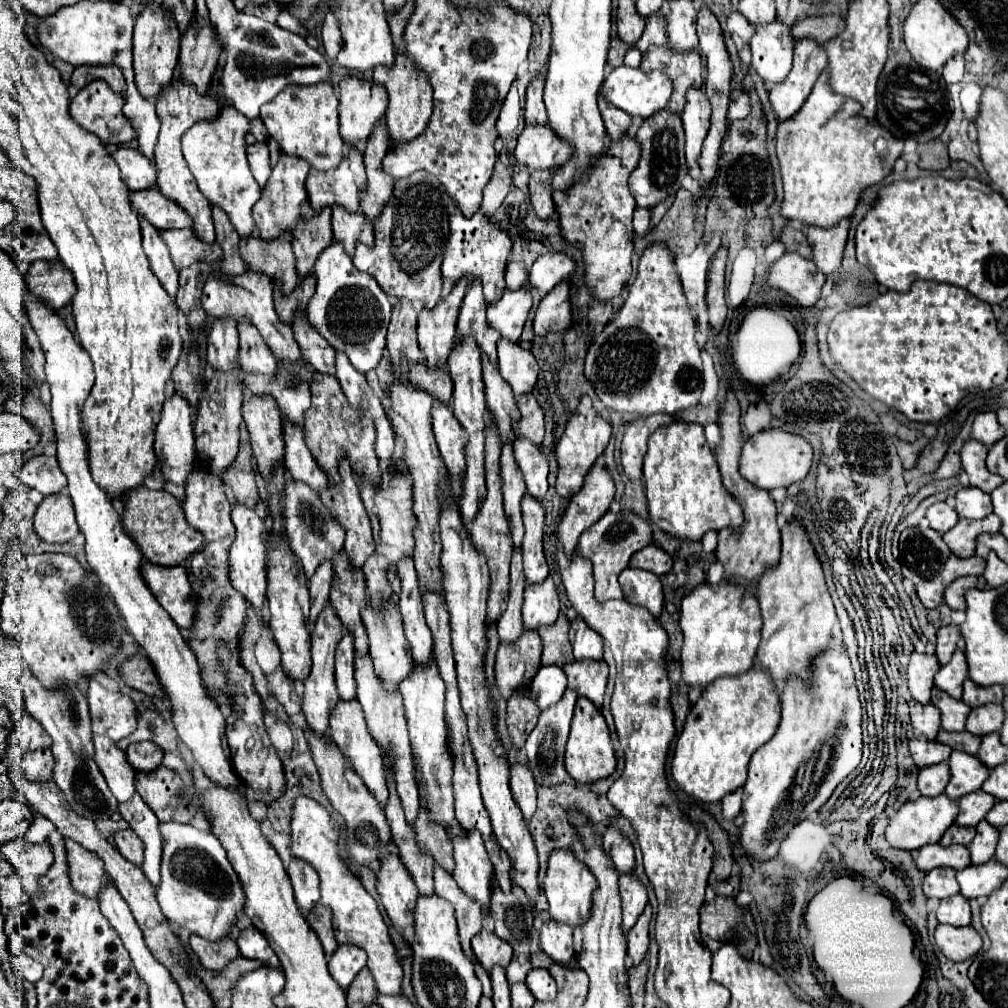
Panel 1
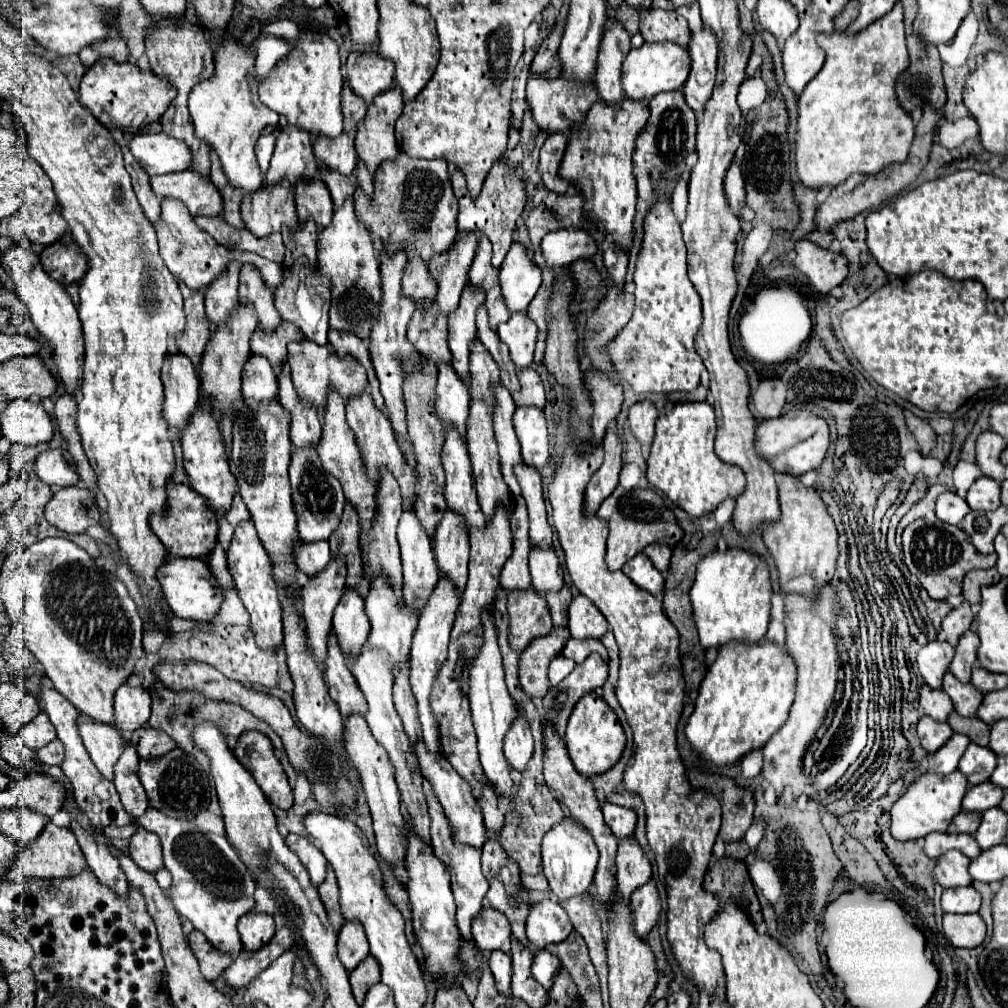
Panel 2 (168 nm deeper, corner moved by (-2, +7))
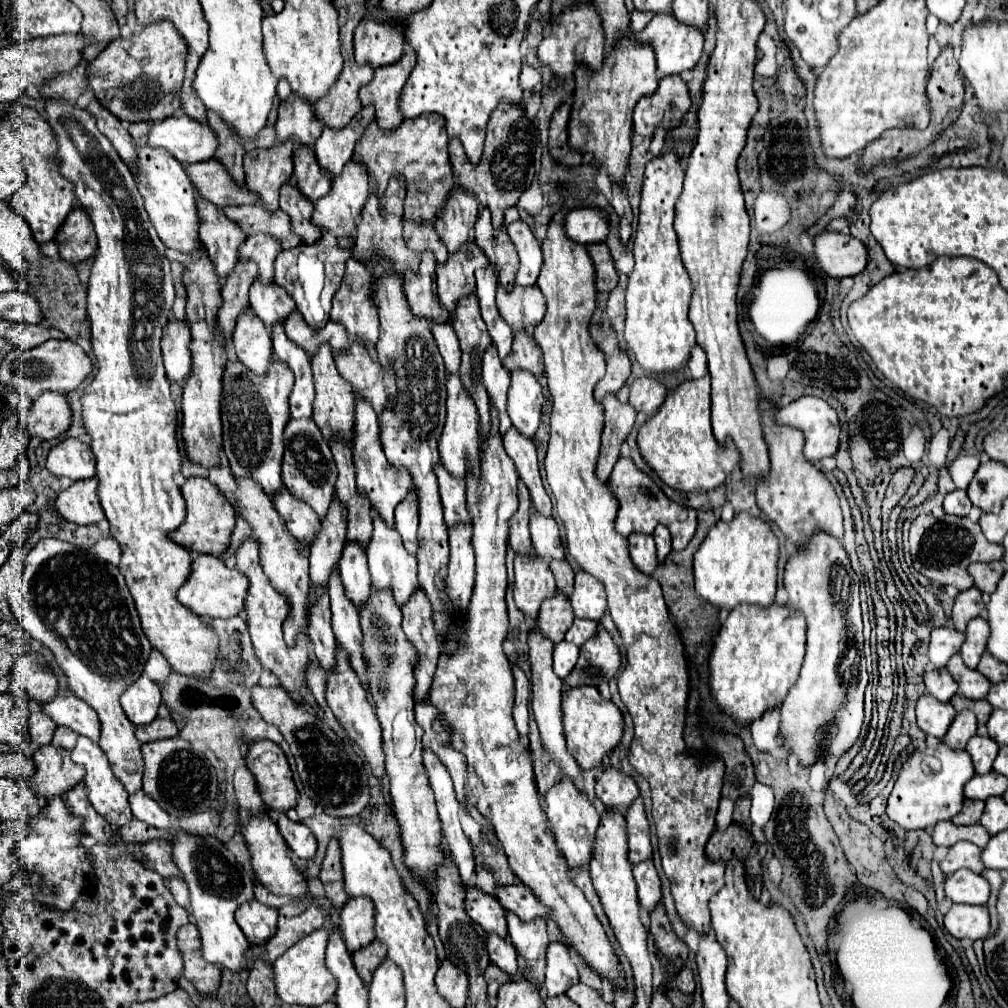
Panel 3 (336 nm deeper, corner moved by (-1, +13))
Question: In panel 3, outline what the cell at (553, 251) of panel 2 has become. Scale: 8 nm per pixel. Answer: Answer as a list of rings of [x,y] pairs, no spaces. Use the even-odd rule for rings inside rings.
[[[579,208],[565,218],[567,236],[579,244],[605,242],[609,234],[609,218],[599,208]]]

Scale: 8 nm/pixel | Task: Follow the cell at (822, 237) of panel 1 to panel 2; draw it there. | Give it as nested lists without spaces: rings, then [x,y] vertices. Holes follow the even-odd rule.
[[[930,108],[924,110],[924,116],[922,116],[920,126],[918,126],[918,130],[916,130],[914,144],[912,144],[912,148],[910,148],[910,156],[908,156],[908,160],[906,160],[904,164],[892,166],[892,168],[884,170],[884,174],[880,174],[880,176],[860,176],[860,174],[854,174],[854,176],[850,176],[844,184],[836,186],[836,188],[830,192],[830,196],[826,198],[826,202],[824,202],[822,206],[818,206],[816,218],[814,218],[816,226],[822,228],[822,230],[826,230],[826,232],[830,232],[832,226],[836,226],[836,224],[840,224],[840,222],[846,222],[846,220],[854,218],[856,214],[860,214],[860,212],[864,212],[864,210],[868,210],[868,208],[878,208],[880,204],[884,204],[884,202],[888,202],[890,198],[898,196],[898,192],[900,192],[902,188],[906,188],[908,184],[912,184],[912,182],[916,180],[916,176],[922,172],[922,168],[926,166],[926,162],[928,162],[928,154],[930,154],[930,148],[932,148],[934,124],[936,124],[938,118],[942,118],[942,114],[938,114],[938,112],[930,110]]]

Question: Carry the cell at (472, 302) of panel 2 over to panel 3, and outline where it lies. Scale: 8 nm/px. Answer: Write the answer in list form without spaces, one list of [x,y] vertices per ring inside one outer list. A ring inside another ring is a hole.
[[[471,238],[467,248],[455,252],[457,256],[449,256],[445,264],[437,266],[437,288],[439,300],[443,306],[453,312],[459,298],[471,294],[475,290],[475,270],[487,268],[487,256],[479,252],[479,246]]]

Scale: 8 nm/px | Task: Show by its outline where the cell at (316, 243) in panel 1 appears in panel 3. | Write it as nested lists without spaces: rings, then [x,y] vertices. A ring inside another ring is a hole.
[[[295,148],[293,152],[293,176],[297,182],[297,188],[301,194],[305,194],[309,200],[317,200],[325,196],[331,190],[331,176],[319,168],[319,162],[315,160],[315,152],[309,148]]]

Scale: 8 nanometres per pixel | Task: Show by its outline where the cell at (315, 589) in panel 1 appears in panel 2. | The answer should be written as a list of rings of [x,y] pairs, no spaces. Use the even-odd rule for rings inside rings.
[[[298,542],[294,546],[296,550],[296,564],[300,566],[300,570],[306,574],[306,576],[316,576],[320,574],[328,562],[330,562],[330,548],[328,548],[328,542],[314,542],[314,544],[304,544],[304,542]]]

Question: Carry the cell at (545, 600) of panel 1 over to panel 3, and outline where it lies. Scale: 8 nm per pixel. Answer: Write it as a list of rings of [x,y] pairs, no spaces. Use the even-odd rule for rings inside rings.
[[[531,512],[529,528],[533,538],[535,554],[541,558],[563,558],[563,546],[559,538],[559,526],[553,516],[539,516],[539,512]]]

